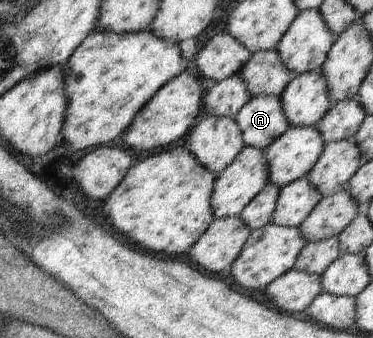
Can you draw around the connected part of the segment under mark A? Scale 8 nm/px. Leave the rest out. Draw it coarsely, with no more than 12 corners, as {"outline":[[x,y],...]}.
{"outline":[[259,95],[239,109],[245,146],[263,150],[291,123],[280,97]]}

